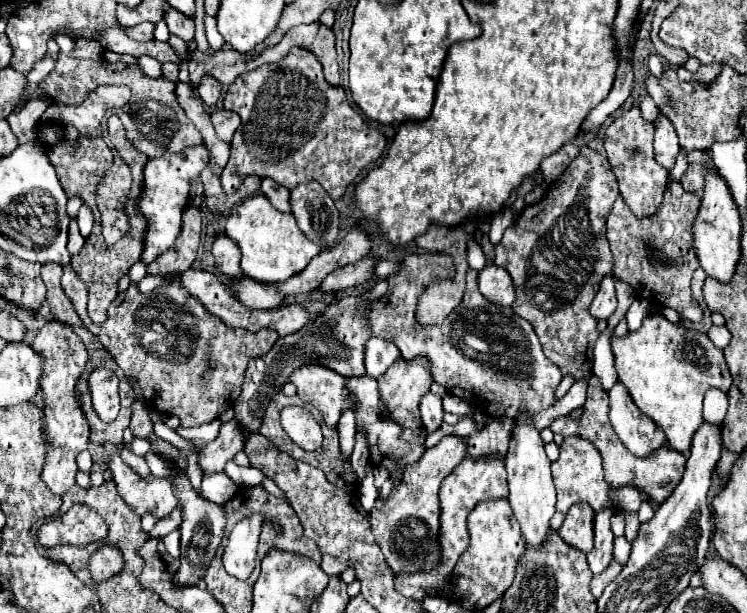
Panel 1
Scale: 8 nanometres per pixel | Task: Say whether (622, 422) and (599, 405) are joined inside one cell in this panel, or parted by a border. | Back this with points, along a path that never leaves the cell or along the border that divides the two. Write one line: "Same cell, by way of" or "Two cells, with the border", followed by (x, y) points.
Two cells, with the border (609, 393), (609, 419), (611, 425), (619, 439), (623, 442), (623, 445), (633, 455), (647, 458), (653, 451), (668, 446)

